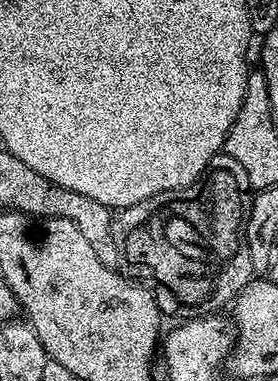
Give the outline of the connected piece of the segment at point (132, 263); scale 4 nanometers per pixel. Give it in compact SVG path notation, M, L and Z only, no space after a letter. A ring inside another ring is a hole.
M219 154L208 162L208 166L202 172L202 178L192 186L181 188L175 192L161 192L144 202L136 202L132 206L121 209L114 220L114 241L118 243L118 268L123 276L130 277L131 280L139 283L149 290L156 298L158 311L163 317L178 316L179 321L195 320L198 316L208 316L217 313L218 308L222 308L231 303L234 297L242 291L245 284L254 276L254 267L248 254L248 242L246 241L246 223L250 221L250 205L252 203L252 189L248 182L248 174L244 174L244 166L236 162L236 158Z

